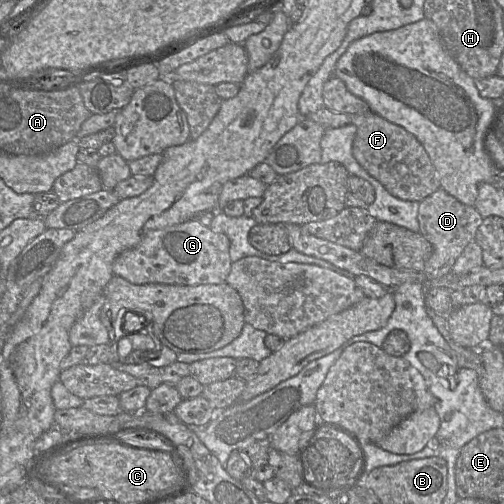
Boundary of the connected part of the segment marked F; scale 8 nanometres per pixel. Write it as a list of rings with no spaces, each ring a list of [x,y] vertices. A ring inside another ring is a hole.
[[[374,112],[351,117],[351,124],[357,127],[353,156],[391,195],[402,200],[420,202],[441,187],[428,153],[413,134]]]

